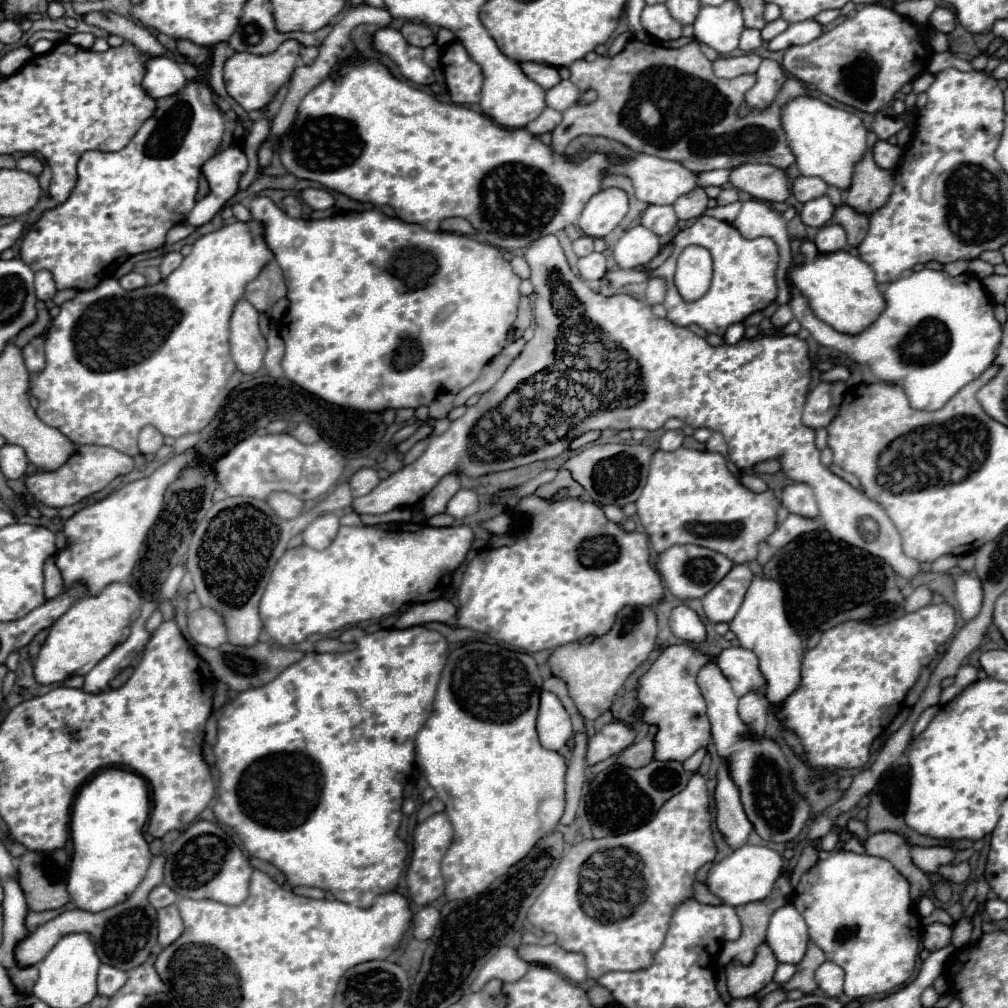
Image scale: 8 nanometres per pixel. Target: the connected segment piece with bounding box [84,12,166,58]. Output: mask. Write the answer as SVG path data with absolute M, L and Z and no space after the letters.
M90 12L84 16L86 24L94 24L98 28L104 28L110 34L118 34L130 44L134 44L142 54L146 56L164 56L166 48L148 32L148 28L132 22L130 18L124 18L114 12Z

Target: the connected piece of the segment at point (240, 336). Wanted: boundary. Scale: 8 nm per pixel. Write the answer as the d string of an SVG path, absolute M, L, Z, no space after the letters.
M244 298L236 302L230 318L230 354L236 368L244 374L254 374L262 366L266 340L258 328L258 312Z

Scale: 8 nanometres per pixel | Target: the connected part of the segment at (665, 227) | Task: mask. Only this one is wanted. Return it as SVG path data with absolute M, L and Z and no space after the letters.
M648 206L640 218L640 224L658 236L664 236L674 230L674 226L678 224L678 218L672 206Z

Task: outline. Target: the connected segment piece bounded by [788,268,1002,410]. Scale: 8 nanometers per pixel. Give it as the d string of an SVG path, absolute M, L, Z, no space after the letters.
M922 268L918 272L912 272L888 284L884 298L886 298L886 310L870 328L866 328L858 336L840 334L832 326L816 318L816 314L808 304L808 298L796 288L790 290L788 306L792 308L792 314L800 322L800 326L806 328L820 346L832 348L848 356L852 362L868 366L874 372L874 376L882 382L904 384L906 396L910 398L910 406L916 410L942 408L960 388L976 380L992 364L994 350L1002 338L1002 330L1000 330L1000 322L994 318L994 310L992 310L994 302L986 294L982 282L976 276L970 276L970 274L950 276L942 270Z

